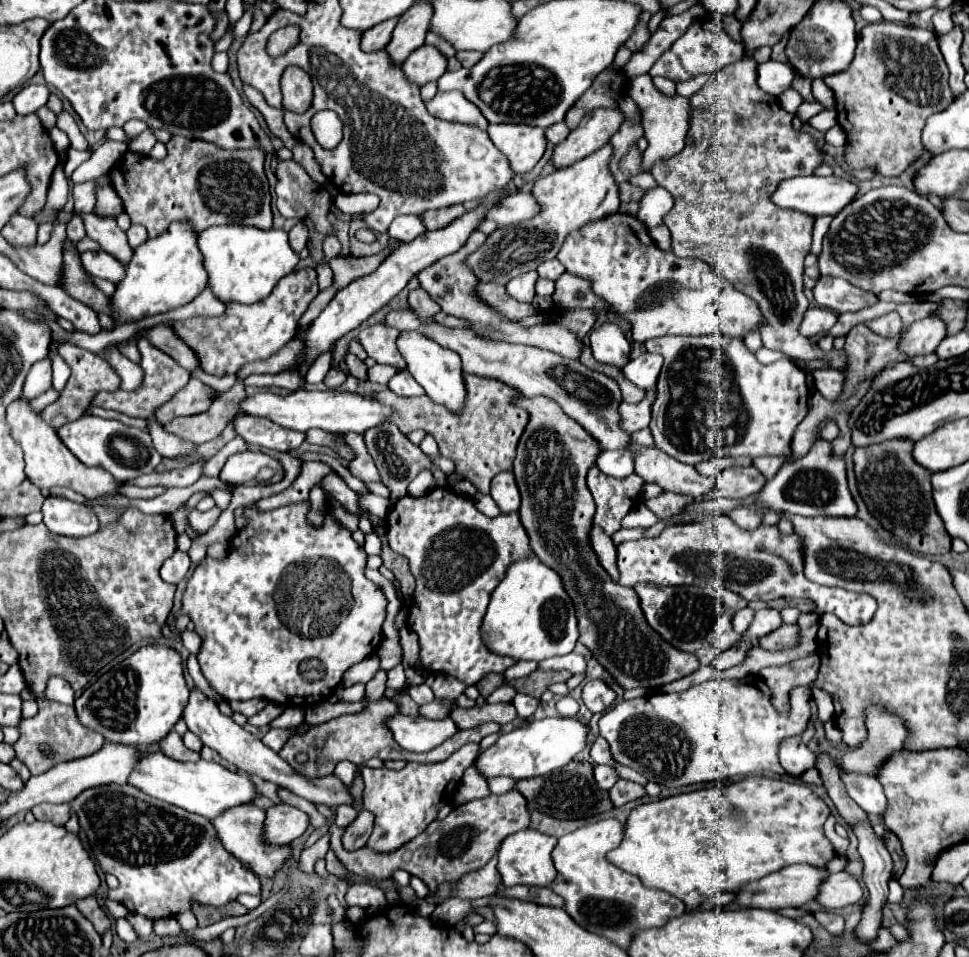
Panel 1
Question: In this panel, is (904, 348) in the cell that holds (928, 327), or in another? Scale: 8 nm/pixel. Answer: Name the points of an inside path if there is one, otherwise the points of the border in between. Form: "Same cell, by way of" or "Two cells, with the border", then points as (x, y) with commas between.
Same cell, by way of (918, 342)

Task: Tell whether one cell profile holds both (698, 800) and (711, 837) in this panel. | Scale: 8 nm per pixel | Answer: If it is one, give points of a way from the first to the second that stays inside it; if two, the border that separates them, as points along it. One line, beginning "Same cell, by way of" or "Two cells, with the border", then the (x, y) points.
Same cell, by way of (711, 833)

